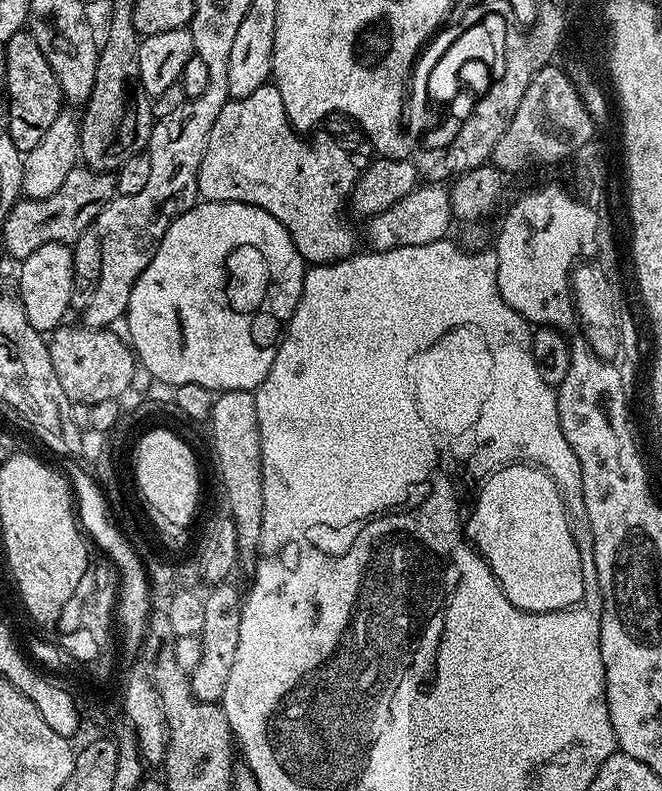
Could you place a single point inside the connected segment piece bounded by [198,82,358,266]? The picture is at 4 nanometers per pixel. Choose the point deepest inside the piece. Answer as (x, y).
(254, 155)

